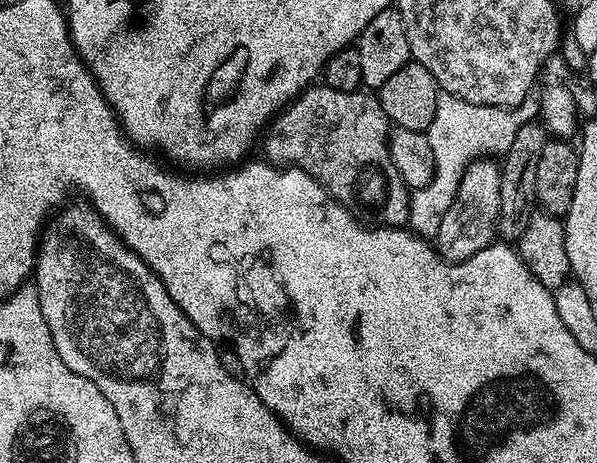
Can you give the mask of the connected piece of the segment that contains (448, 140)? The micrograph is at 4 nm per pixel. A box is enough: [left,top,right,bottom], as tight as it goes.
[407,91,541,239]

